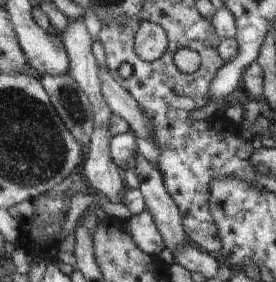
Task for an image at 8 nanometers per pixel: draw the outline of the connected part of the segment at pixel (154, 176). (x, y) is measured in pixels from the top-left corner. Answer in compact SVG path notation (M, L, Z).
M133 154L133 157L132 171L139 183L137 189L142 195L145 210L151 214L164 247L173 253L177 246L182 246L186 242L184 240L186 235L180 222L180 213L164 188L158 169L145 160L141 154Z

